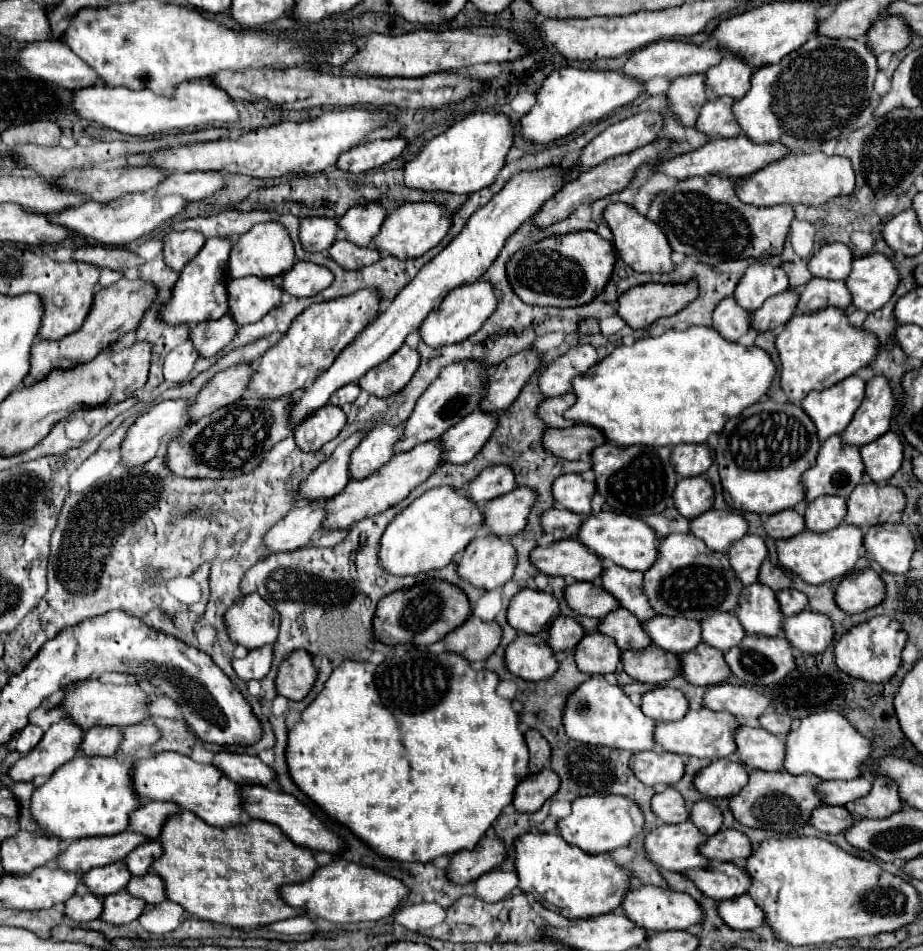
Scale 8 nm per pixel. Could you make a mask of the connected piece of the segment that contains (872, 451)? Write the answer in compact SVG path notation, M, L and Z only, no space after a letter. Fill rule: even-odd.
M892 431L884 433L876 441L860 447L864 471L870 481L882 485L900 469L902 463L902 443Z

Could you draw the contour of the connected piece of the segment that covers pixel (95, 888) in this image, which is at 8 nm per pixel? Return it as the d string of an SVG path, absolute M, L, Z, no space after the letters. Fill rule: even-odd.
M116 861L112 865L106 865L106 867L96 867L96 869L90 869L88 873L84 873L82 883L88 887L88 891L92 895L98 895L98 897L106 897L106 895L112 895L120 889L126 887L128 879L130 879L130 871L126 869L126 865L122 861Z

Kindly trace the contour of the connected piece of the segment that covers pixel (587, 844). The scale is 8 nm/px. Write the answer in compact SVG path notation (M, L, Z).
M592 795L572 801L572 813L558 821L558 833L568 845L580 847L584 853L598 855L618 847L626 847L632 837L640 835L644 827L644 815L640 807L620 795Z

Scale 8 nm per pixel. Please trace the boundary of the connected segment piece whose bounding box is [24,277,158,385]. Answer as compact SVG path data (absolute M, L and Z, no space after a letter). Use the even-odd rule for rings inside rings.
M122 277L120 281L116 281L116 285L110 285L108 289L100 289L100 293L96 293L94 297L94 305L84 321L84 325L72 333L66 335L58 341L48 341L48 339L38 339L32 345L32 367L28 377L24 379L26 385L32 385L40 379L44 379L44 375L50 373L50 369L68 369L68 367L76 367L80 363L86 363L90 359L94 359L104 347L108 347L110 343L118 341L118 337L122 337L124 333L136 331L136 325L140 325L144 313L148 311L148 307L152 307L152 303L156 301L158 293L154 285L148 285L148 281L130 281L126 277Z

